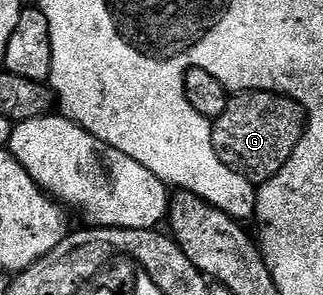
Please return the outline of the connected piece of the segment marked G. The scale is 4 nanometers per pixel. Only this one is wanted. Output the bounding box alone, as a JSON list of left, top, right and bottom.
[213,92,304,181]

